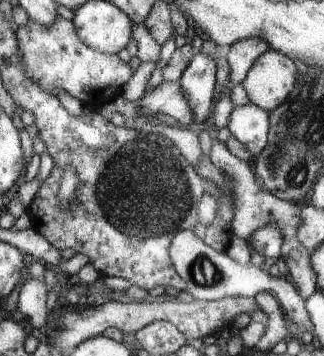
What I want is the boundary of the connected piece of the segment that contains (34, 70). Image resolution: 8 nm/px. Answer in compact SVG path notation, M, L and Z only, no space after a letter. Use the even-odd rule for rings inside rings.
M57 17L54 24L50 26L42 26L38 22L29 20L26 25L16 28L18 39L18 50L20 50L22 66L26 70L26 74L39 83L46 91L55 93L64 90L66 94L70 94L74 98L88 104L93 110L99 110L106 101L113 100L122 93L121 87L126 84L134 72L128 63L124 63L117 54L106 54L94 50L94 47L88 46L82 42L77 29L71 20Z

